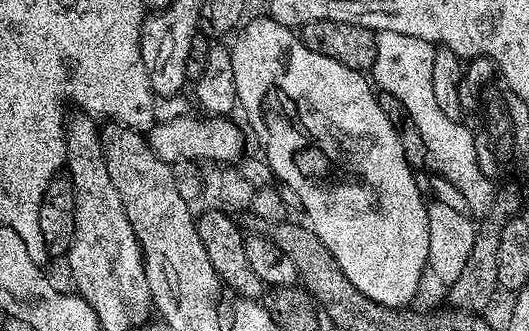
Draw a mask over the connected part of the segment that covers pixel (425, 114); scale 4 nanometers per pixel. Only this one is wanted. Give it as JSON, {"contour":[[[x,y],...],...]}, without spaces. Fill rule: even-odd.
{"contour":[[[397,31],[375,34],[375,46],[377,55],[369,70],[374,84],[382,92],[397,95],[397,99],[401,99],[401,107],[405,107],[407,120],[413,122],[417,131],[427,134],[423,142],[430,168],[465,195],[472,214],[486,214],[495,200],[497,189],[477,163],[475,134],[462,120],[449,119],[449,115],[437,107],[437,98],[433,95],[433,55],[436,46],[425,39],[413,39],[413,35],[397,35]],[[435,125],[443,125],[443,137],[431,137]]]}

